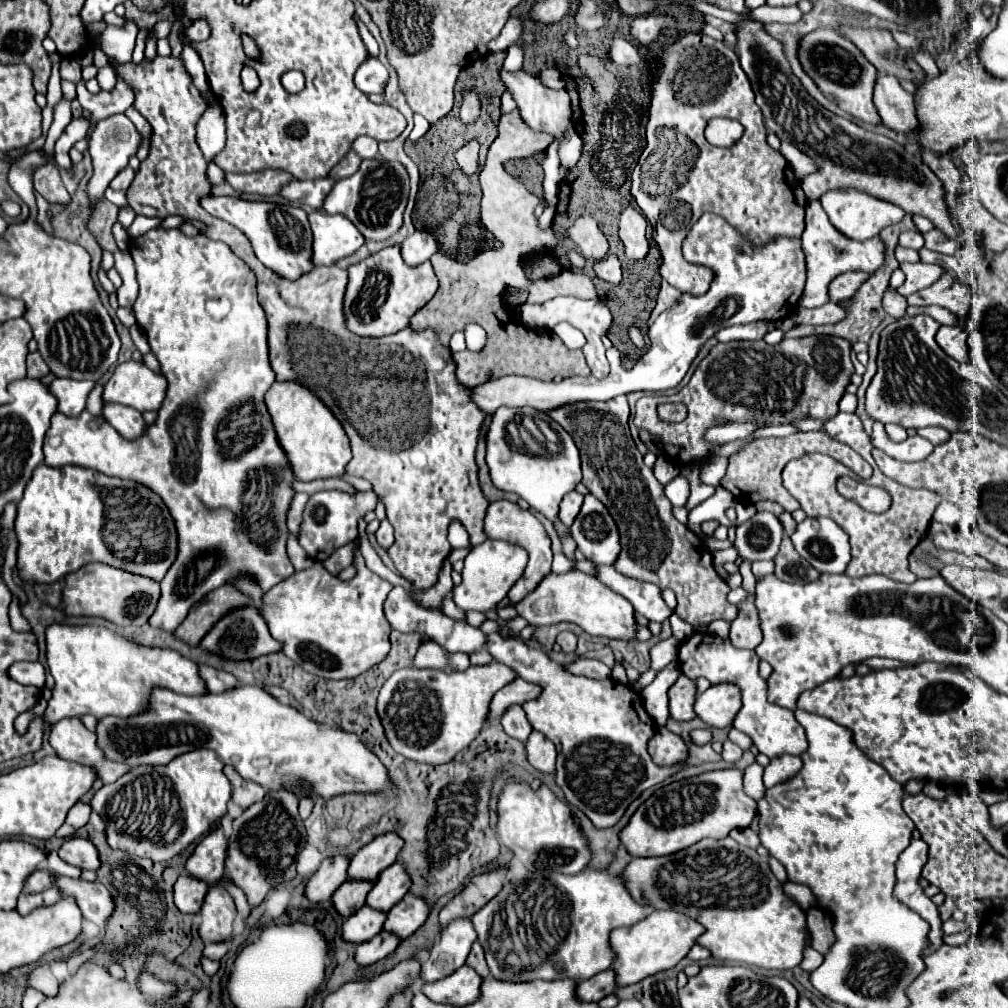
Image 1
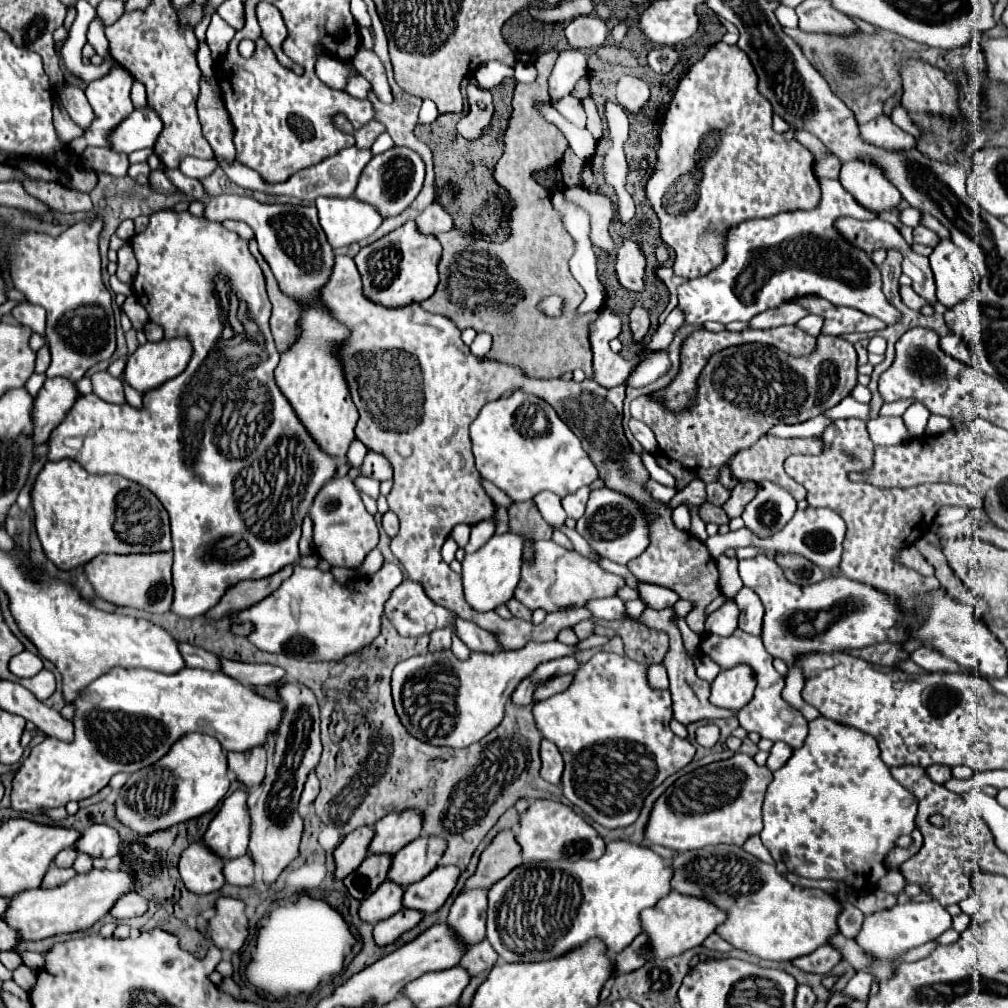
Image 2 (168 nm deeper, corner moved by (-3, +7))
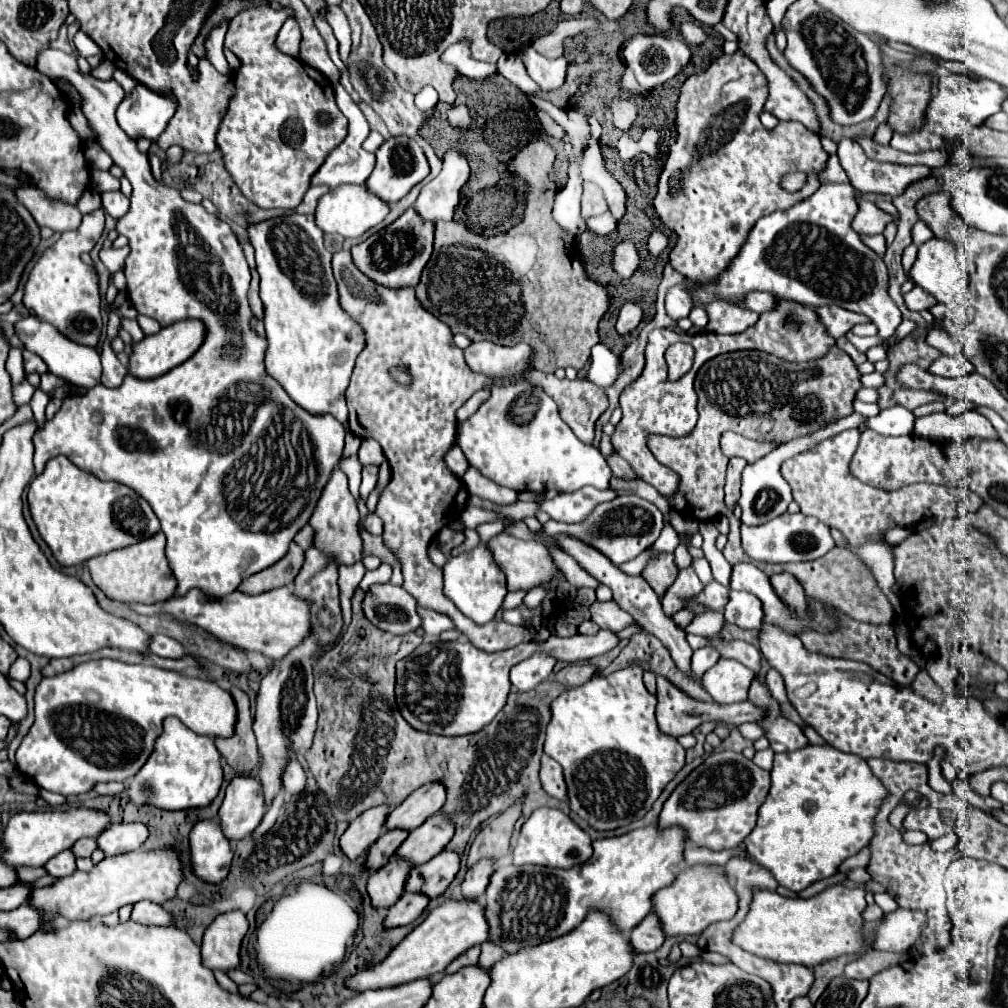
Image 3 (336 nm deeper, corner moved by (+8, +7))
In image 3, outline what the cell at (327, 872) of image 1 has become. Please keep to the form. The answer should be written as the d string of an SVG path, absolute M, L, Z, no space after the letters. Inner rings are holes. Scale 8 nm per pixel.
M390 805L372 807L350 823L346 833L340 837L340 847L348 859L362 857L370 849L370 845L386 831L384 823L388 813Z

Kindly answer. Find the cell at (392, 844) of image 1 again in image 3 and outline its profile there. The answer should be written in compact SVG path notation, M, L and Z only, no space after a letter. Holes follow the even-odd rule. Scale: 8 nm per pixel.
M428 783L408 795L398 807L394 807L386 819L386 829L416 829L428 817L440 813L446 799L444 783Z

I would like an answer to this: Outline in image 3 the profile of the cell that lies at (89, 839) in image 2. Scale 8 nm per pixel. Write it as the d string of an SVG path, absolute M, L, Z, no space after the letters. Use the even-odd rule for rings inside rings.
M122 823L110 825L104 833L98 835L98 847L106 855L120 855L136 851L148 839L148 827L144 823Z

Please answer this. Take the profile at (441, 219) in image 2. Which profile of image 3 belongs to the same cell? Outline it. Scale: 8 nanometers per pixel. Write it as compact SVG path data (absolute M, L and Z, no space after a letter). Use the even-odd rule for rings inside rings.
M448 149L448 153L444 155L444 167L440 175L422 187L414 203L416 211L428 221L452 219L456 209L454 205L458 205L460 201L460 189L468 183L468 179L468 159L460 151Z

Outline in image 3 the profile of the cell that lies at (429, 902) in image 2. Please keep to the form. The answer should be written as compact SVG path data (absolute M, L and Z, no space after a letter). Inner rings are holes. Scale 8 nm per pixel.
M442 851L424 865L418 865L408 881L406 891L422 891L430 899L442 895L460 871L460 855L454 851Z

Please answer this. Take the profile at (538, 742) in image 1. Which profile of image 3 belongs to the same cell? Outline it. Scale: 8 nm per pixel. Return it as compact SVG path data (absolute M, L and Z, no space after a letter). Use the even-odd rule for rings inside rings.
M548 755L542 757L542 769L540 769L540 781L542 787L548 795L560 799L560 801L568 801L568 793L566 793L566 783L564 783L564 775L562 775L562 767Z

